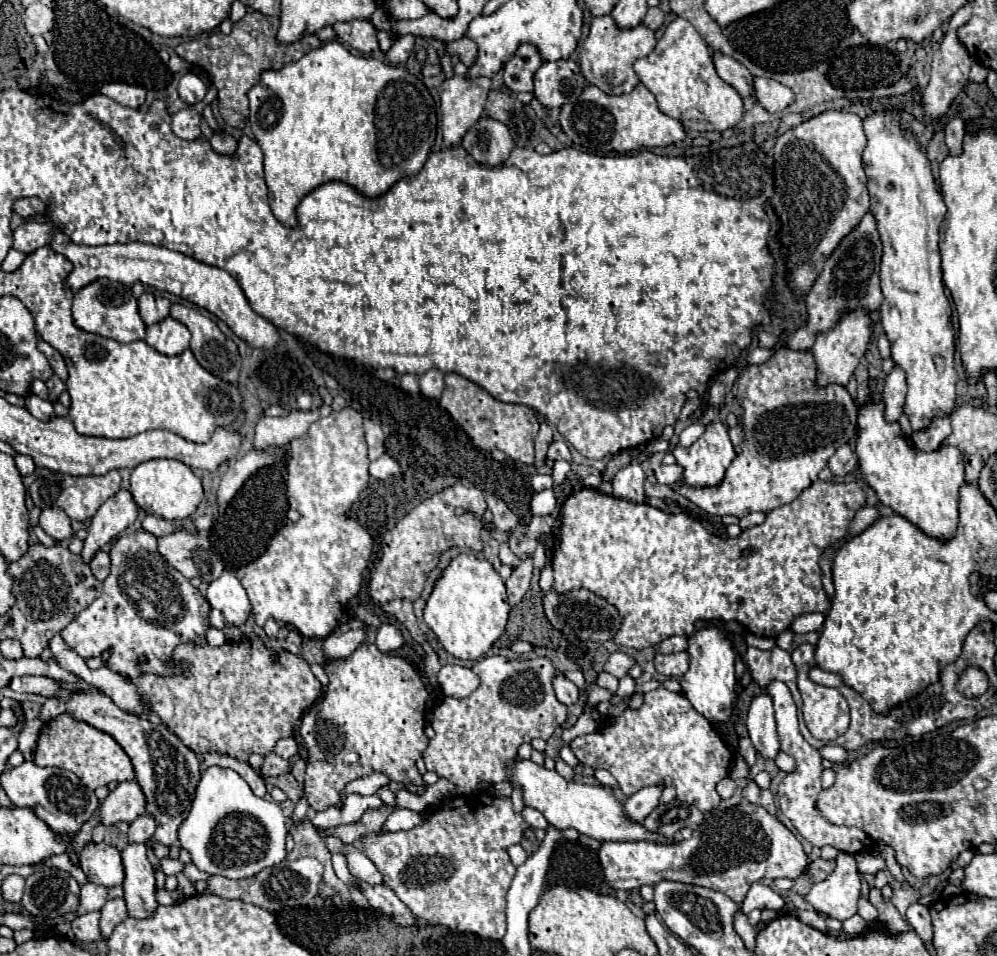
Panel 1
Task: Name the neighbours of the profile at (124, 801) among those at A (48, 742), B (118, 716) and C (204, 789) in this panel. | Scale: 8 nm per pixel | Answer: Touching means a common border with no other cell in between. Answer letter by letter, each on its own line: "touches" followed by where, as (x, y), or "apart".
A: touches (126, 780)
B: touches (143, 793)
C: apart

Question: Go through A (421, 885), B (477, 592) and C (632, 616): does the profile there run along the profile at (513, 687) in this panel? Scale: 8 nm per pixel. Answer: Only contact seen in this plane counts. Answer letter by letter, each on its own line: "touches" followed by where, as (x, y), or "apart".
A: touches (469, 794)
B: touches (479, 659)
C: apart

